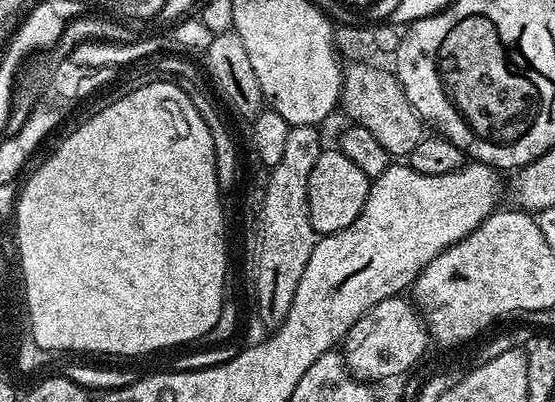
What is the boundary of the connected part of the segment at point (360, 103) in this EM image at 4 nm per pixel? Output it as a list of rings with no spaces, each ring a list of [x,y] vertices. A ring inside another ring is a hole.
[[[349,63],[344,66],[341,78],[340,108],[352,124],[367,127],[379,143],[389,153],[390,158],[405,159],[411,151],[415,151],[415,143],[419,143],[423,136],[423,122],[421,116],[413,110],[403,87],[396,76],[377,65],[369,63]]]

